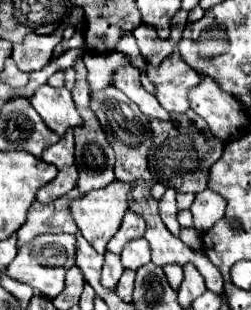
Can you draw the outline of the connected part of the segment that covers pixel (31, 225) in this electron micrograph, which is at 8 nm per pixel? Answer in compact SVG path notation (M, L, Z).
M77 187L69 195L57 199L53 205L43 205L35 201L33 209L29 209L27 213L25 225L17 231L17 249L21 249L25 243L33 241L37 235L43 233L79 233L79 227L69 209L69 201L73 201L75 197L83 197Z

